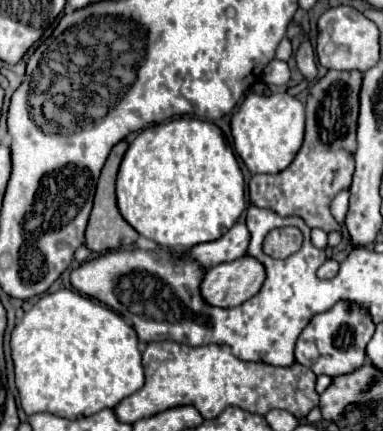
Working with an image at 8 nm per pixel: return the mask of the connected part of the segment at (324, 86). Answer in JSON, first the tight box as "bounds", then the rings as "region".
{"bounds":[249,70,361,232],"region":[[[329,70],[321,80],[317,80],[307,96],[307,124],[305,124],[305,140],[301,150],[297,152],[295,160],[289,168],[285,168],[279,174],[255,174],[249,180],[249,200],[257,208],[273,210],[279,216],[299,216],[305,220],[309,228],[321,228],[325,232],[339,230],[341,224],[335,226],[335,218],[329,212],[329,204],[335,198],[337,192],[349,188],[349,182],[353,178],[355,162],[355,130],[357,130],[357,94],[361,88],[361,74],[353,72],[337,72]]]}

